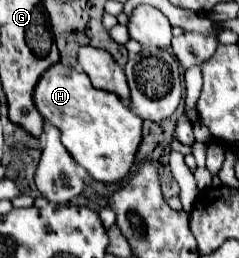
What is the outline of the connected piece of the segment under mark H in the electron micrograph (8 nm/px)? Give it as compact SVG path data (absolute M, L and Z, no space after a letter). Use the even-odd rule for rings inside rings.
M62 63L50 65L36 83L34 105L44 121L60 129L62 145L74 161L92 175L92 179L118 183L130 173L142 137L142 119L114 93L94 89L86 73Z

